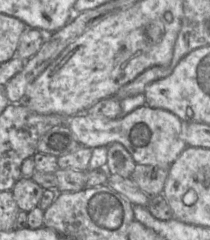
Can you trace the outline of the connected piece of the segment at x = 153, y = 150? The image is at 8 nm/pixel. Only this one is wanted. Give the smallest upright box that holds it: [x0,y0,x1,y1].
[68,105,187,167]

